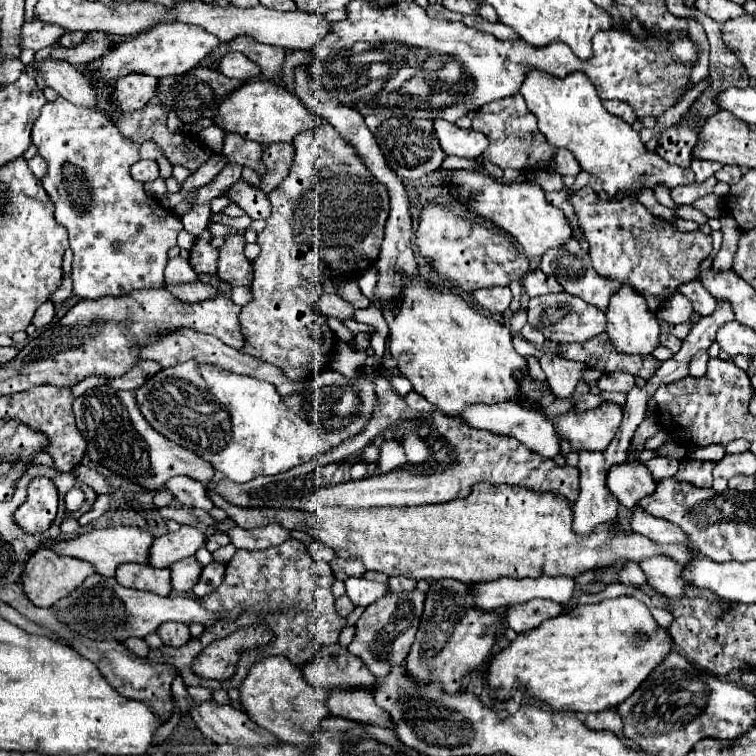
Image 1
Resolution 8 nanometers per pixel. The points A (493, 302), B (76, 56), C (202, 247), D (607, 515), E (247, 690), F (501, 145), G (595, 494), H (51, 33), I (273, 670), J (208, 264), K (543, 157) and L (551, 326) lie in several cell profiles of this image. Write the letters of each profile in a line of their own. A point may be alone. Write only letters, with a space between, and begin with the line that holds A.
A
B
C J
D G
E I
F K
H
L

